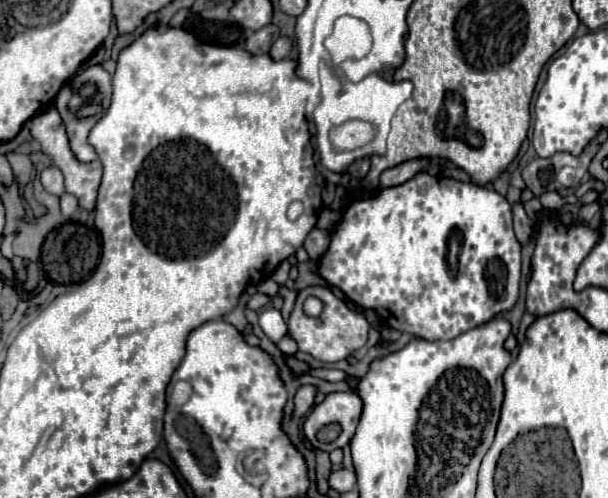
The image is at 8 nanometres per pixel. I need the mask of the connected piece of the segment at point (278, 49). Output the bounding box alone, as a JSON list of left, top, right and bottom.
[269,37,293,61]

